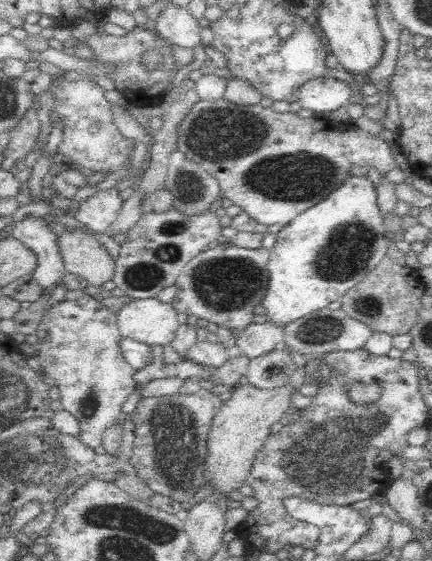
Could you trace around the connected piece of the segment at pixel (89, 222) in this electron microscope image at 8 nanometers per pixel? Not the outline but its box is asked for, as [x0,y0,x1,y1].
[74,188,124,233]

